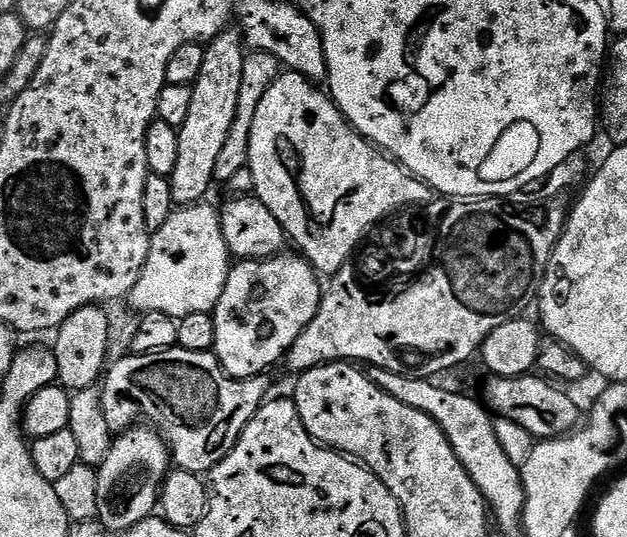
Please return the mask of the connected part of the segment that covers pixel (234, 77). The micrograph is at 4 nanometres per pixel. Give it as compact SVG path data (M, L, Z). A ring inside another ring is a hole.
M229 26L217 34L203 50L201 74L197 74L193 90L193 103L189 115L179 127L177 166L169 177L174 203L179 206L198 204L216 183L217 157L225 147L225 138L237 118L237 98L241 94L241 70L245 55L245 41L238 27Z

